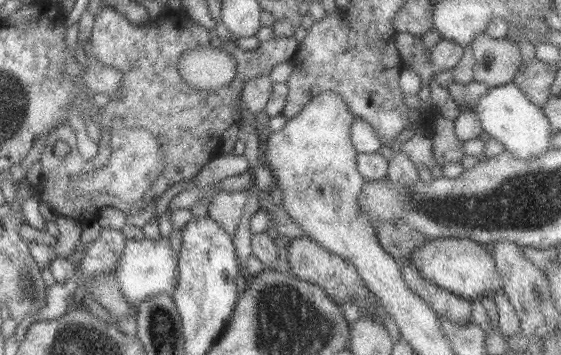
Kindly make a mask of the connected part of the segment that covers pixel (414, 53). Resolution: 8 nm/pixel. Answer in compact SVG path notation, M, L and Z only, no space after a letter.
M397 33L394 43L401 62L409 65L424 85L434 74L455 66L463 50L456 43L441 39L426 51L420 38L407 33Z

